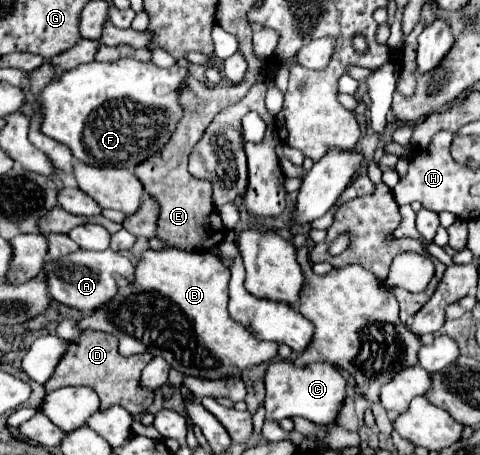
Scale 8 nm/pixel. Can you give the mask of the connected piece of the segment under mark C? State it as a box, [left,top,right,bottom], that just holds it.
[264,360,346,424]

